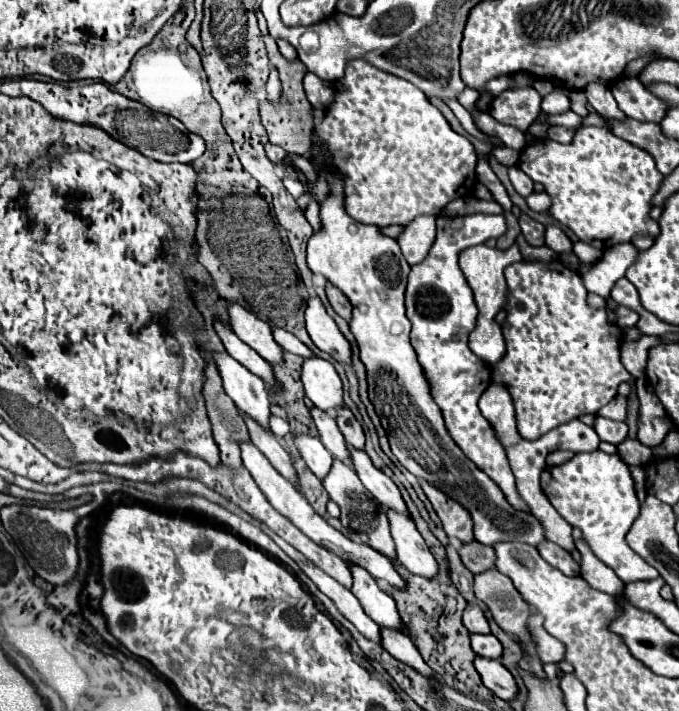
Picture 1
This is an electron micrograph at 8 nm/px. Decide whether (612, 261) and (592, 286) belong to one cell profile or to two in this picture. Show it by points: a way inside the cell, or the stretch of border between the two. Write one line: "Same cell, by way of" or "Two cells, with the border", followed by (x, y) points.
Same cell, by way of (607, 268), (593, 275)

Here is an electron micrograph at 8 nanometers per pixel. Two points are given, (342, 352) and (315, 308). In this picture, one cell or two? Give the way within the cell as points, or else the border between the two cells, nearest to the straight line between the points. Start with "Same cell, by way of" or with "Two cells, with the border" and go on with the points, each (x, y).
Same cell, by way of (324, 331)

